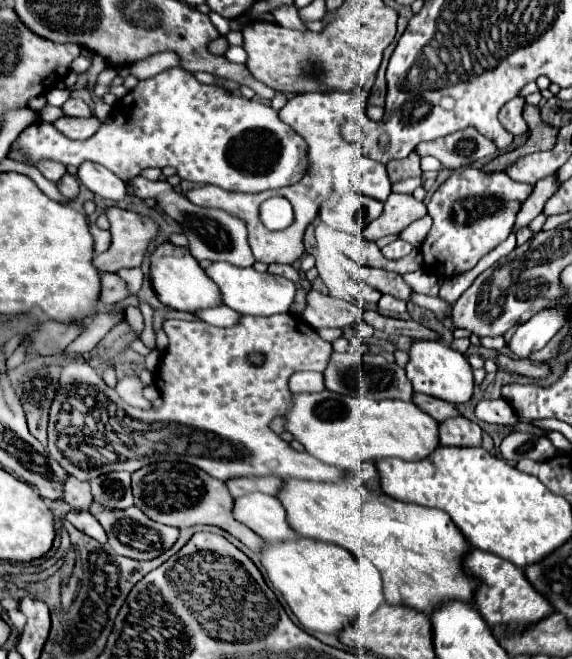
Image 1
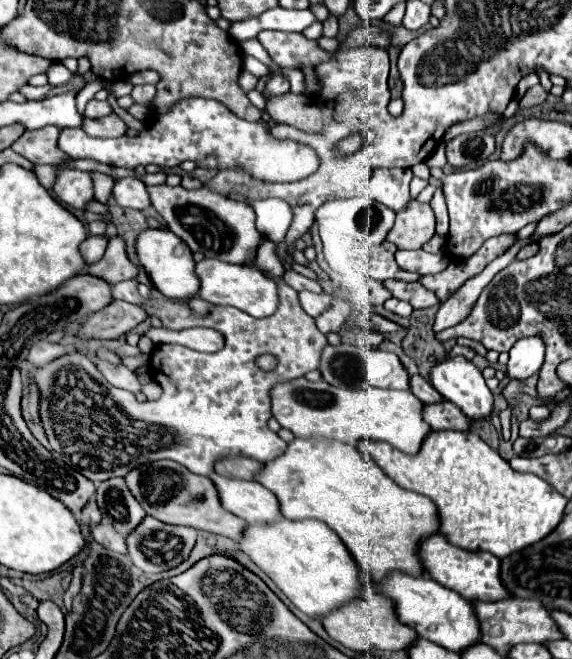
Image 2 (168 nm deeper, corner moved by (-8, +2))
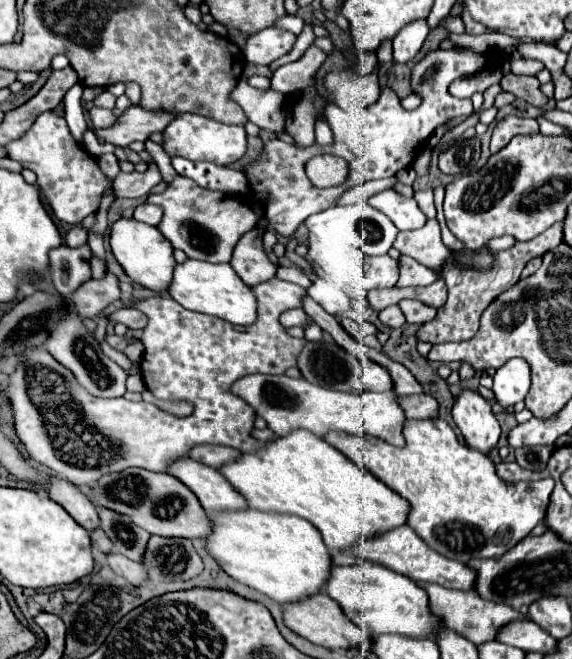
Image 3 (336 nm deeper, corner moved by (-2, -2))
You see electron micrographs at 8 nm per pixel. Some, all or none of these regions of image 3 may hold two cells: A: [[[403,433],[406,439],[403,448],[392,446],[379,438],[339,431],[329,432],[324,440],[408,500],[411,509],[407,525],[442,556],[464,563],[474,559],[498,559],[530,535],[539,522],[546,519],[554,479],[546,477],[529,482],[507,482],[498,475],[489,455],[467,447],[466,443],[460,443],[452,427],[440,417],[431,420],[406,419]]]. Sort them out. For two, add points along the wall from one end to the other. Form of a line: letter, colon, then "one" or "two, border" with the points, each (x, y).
A: one

